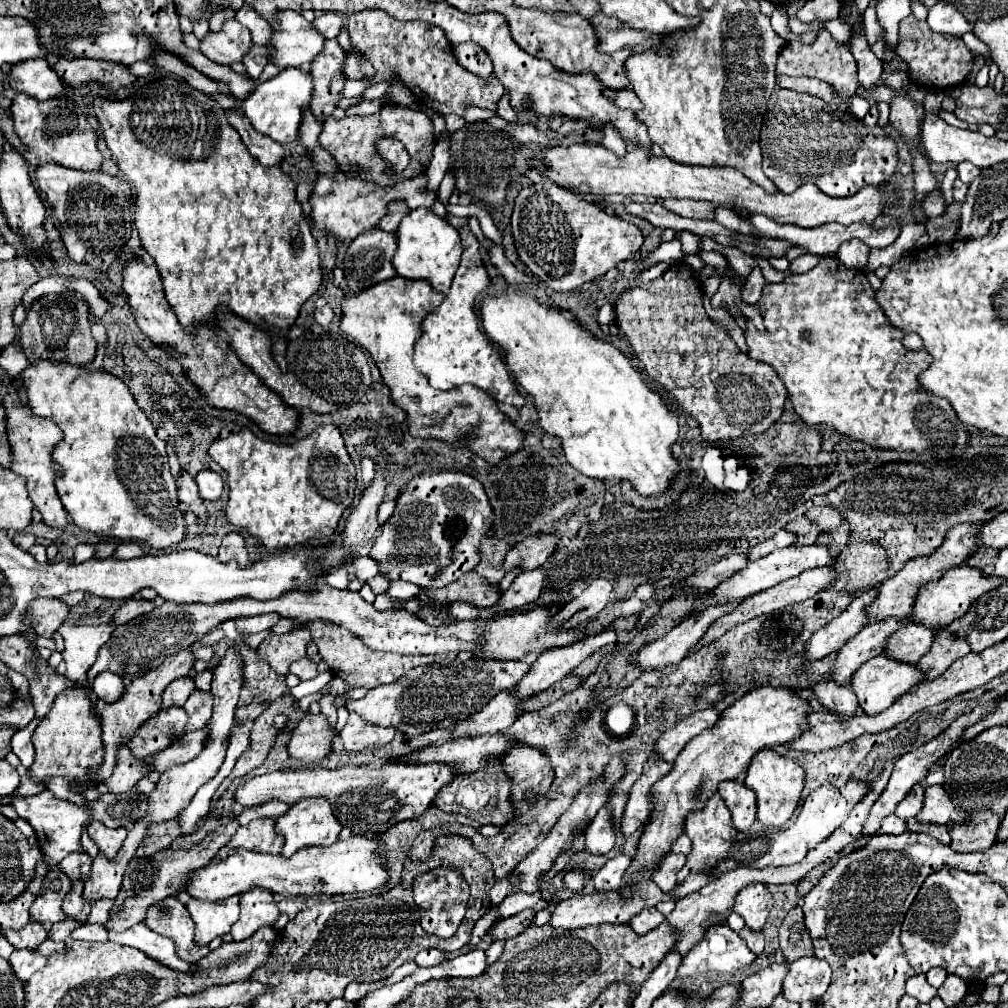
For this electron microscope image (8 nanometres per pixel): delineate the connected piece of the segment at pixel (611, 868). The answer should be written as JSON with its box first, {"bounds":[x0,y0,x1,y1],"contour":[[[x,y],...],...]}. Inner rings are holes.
{"bounds":[594,853,632,891],"contour":[[[620,853],[618,857],[610,859],[596,875],[594,875],[594,891],[616,891],[622,887],[622,875],[626,873],[628,865],[632,863],[632,857]]]}

